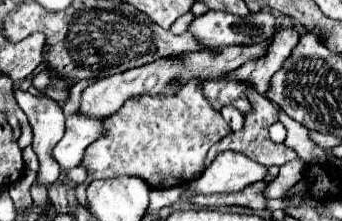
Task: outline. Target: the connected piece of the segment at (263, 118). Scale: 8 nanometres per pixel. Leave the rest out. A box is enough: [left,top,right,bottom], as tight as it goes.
[206,88,294,166]

